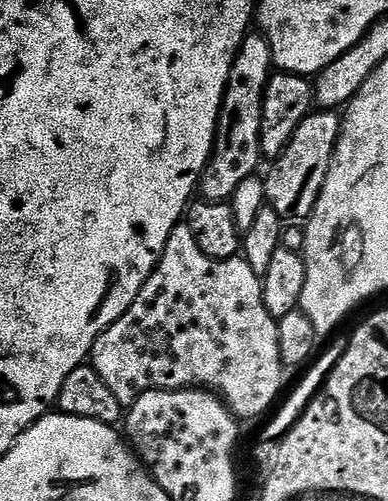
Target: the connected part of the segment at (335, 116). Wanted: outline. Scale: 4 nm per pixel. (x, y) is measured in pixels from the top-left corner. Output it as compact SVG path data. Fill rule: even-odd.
M319 110L308 114L305 120L301 120L279 157L270 163L271 171L265 174L265 202L279 213L280 219L306 220L313 212L331 163L331 153L339 139L340 121L340 115L333 110Z

